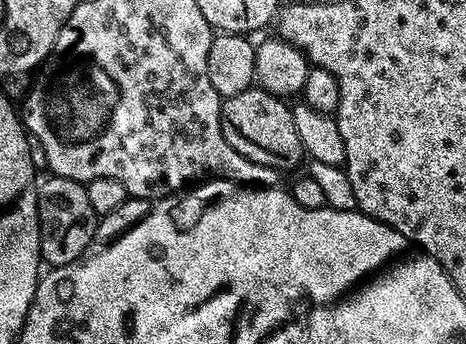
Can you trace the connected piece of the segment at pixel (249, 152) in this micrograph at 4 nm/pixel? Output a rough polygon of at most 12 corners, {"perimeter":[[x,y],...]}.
{"perimeter":[[259,86],[220,106],[222,134],[267,168],[305,155],[292,108]]}

